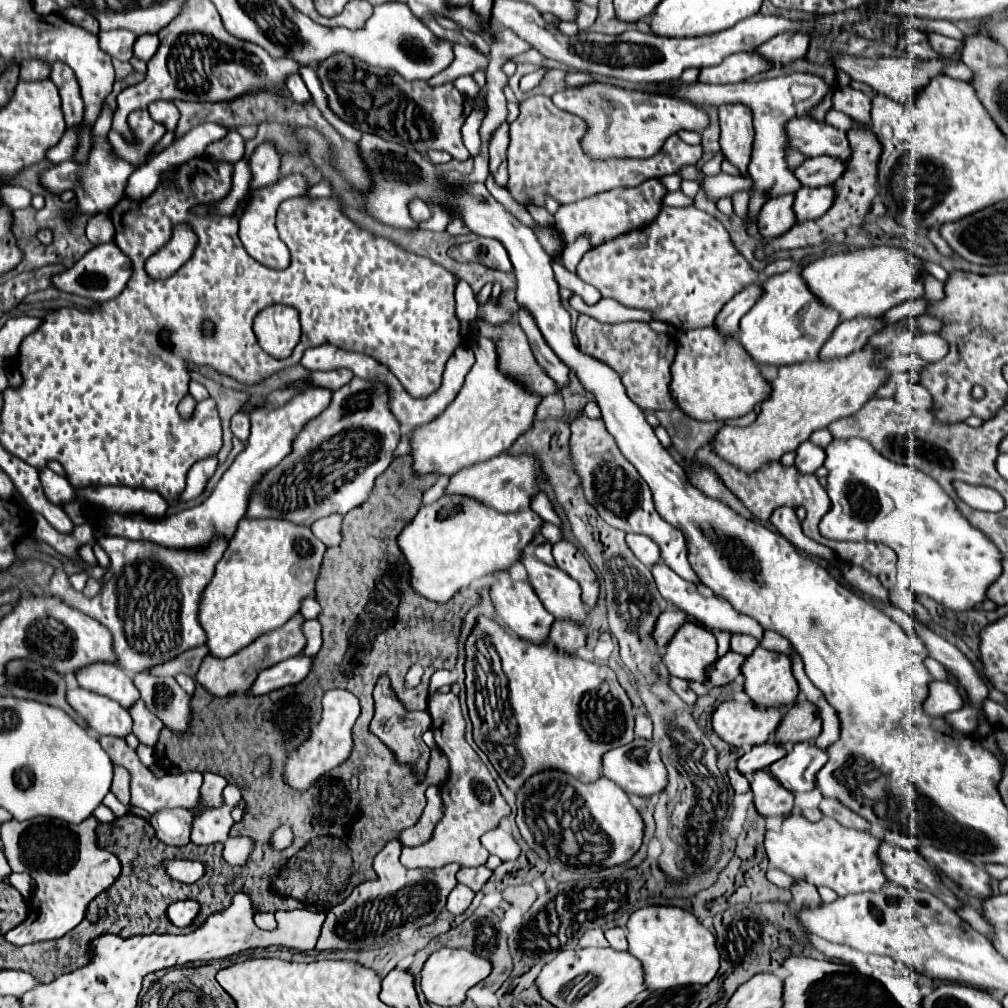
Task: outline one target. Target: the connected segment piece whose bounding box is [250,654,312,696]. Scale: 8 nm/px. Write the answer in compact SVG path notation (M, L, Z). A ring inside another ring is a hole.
M304 654L292 656L272 668L268 668L266 672L260 672L258 680L250 688L250 694L262 696L262 694L280 690L284 686L296 686L310 674L310 668L312 668L310 656L304 656Z

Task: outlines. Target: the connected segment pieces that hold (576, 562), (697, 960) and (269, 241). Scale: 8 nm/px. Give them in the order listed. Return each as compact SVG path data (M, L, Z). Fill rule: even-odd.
M558 542L552 546L554 560L560 570L564 570L568 576L572 576L580 588L582 588L582 600L586 604L586 610L592 610L598 602L600 594L600 584L598 576L592 570L590 562L578 552L578 548L570 542Z
M648 906L628 920L628 952L642 962L646 990L668 990L692 984L710 984L718 972L720 956L716 940L694 914L674 906Z
M290 174L280 178L276 184L272 186L264 186L264 188L254 188L250 192L250 198L240 214L240 240L246 248L246 252L258 260L260 264L268 266L268 268L286 268L288 266L288 248L284 246L284 242L278 236L278 230L274 228L274 218L276 218L276 210L278 204L282 200L294 198L294 196L304 196L308 192L308 180L304 174Z

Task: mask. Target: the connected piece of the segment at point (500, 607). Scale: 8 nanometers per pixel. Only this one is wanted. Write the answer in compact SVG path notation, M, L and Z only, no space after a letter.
M498 572L498 582L492 586L490 596L496 606L498 616L510 626L510 630L516 636L522 636L522 640L528 640L532 644L544 644L548 640L554 616L550 612L546 612L546 608L538 600L534 588L530 586L530 582L514 582L508 576L508 572Z

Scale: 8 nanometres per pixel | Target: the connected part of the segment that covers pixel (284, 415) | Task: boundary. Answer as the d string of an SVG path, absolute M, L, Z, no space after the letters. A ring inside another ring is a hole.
M310 388L300 396L294 396L282 408L254 410L254 406L246 404L242 410L246 412L250 410L250 418L252 418L252 428L246 448L236 456L232 466L224 472L224 476L220 478L218 486L214 488L208 500L204 500L200 506L194 506L190 510L170 514L162 520L144 520L142 516L120 516L120 514L109 513L106 517L108 535L122 536L128 540L146 540L174 550L206 548L210 546L212 540L216 540L216 536L230 542L238 528L238 522L246 516L250 496L258 486L258 482L262 480L262 476L266 476L270 468L276 468L290 454L294 438L310 422L310 418L318 416L328 408L330 396L332 396L332 390L328 388Z

